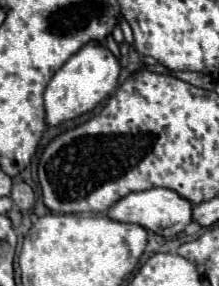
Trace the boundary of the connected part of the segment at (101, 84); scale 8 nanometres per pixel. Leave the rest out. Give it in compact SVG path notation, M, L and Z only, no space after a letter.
M89 41L85 43L51 79L51 83L45 89L45 113L47 113L47 123L57 125L63 121L77 119L79 115L85 115L93 111L99 101L107 99L119 81L121 65L119 59L99 41Z

